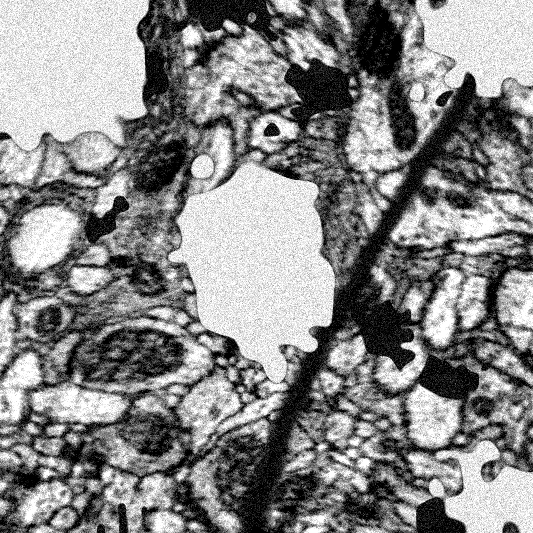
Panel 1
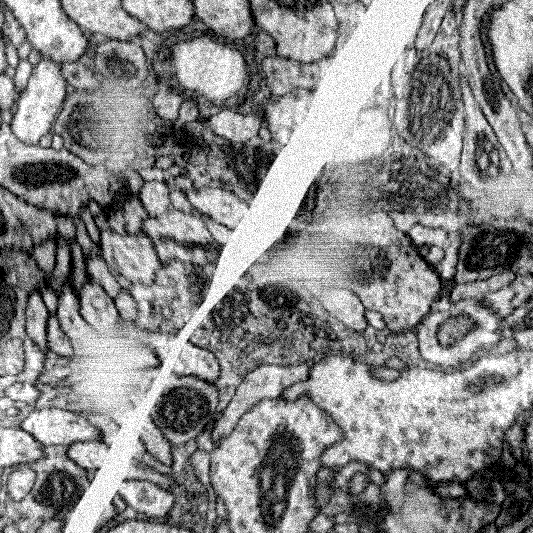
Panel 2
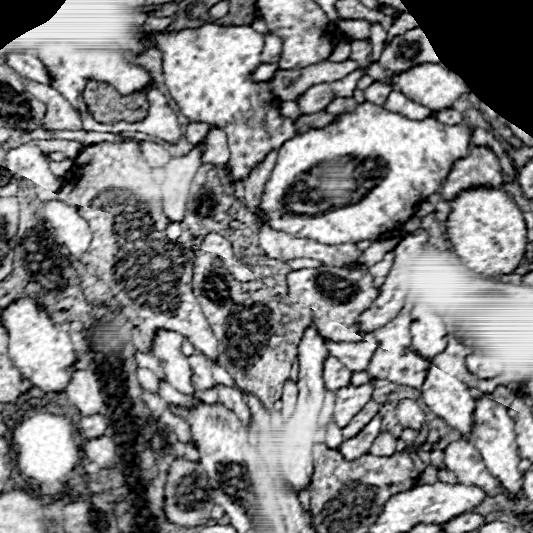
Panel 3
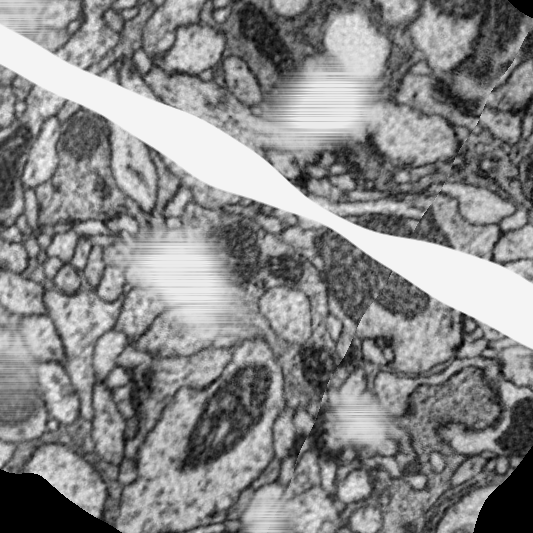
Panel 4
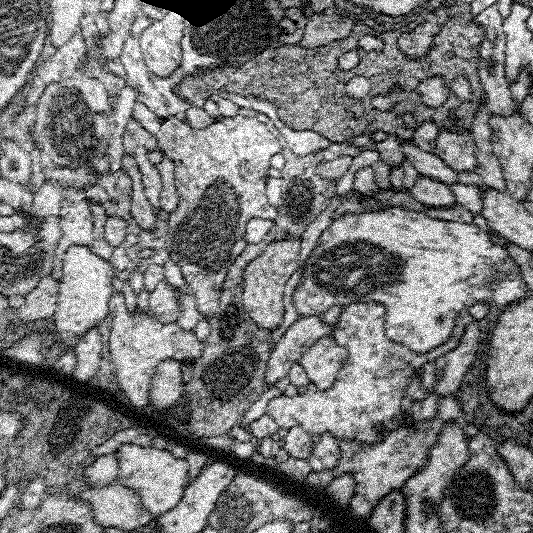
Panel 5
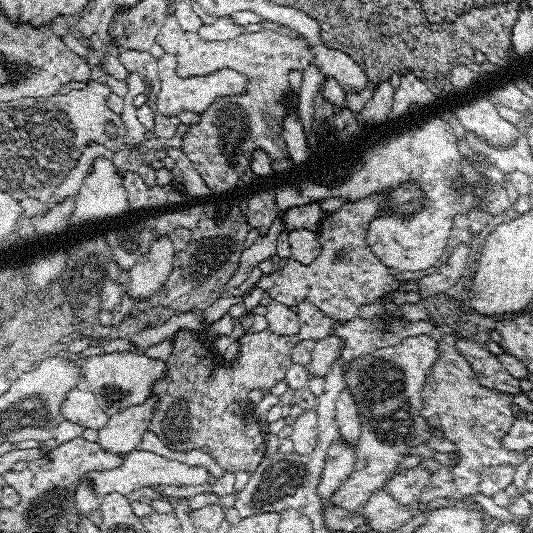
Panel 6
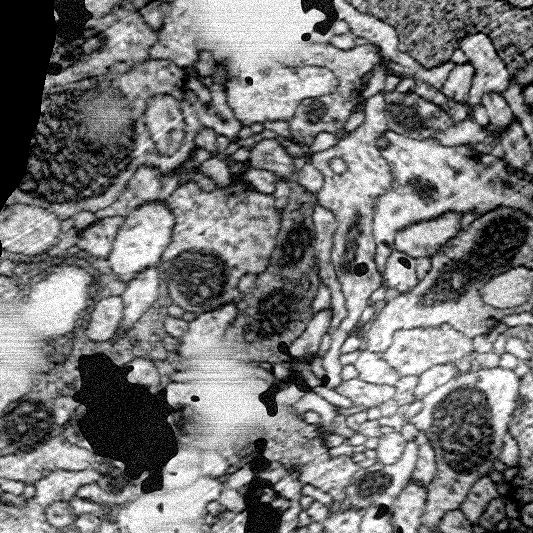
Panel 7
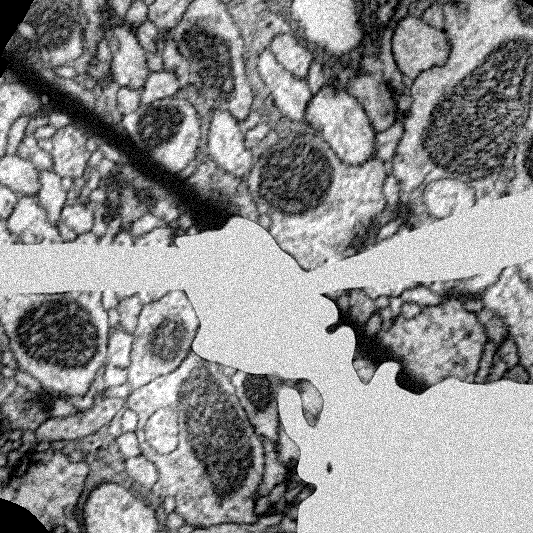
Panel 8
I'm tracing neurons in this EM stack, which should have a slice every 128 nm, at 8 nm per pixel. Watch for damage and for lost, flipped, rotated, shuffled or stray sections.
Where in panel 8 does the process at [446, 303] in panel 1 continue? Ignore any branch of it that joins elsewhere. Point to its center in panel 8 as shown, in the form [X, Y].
[27, 220]

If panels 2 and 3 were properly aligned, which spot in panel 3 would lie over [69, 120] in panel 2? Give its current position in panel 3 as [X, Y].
[190, 520]

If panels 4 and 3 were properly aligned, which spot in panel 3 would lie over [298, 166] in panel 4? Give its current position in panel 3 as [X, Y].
[173, 378]

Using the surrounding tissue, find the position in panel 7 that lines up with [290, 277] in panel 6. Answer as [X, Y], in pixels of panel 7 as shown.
[384, 323]

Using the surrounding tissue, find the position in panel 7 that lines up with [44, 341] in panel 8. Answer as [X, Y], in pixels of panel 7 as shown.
[471, 437]

